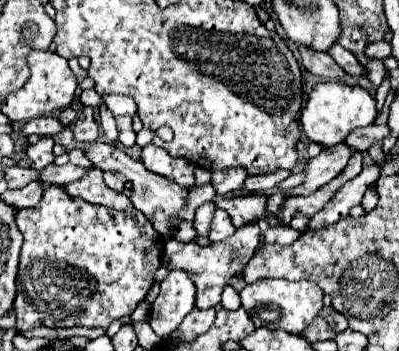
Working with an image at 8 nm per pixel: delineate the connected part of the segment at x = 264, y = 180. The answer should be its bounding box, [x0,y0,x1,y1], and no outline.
[245,169,291,193]

